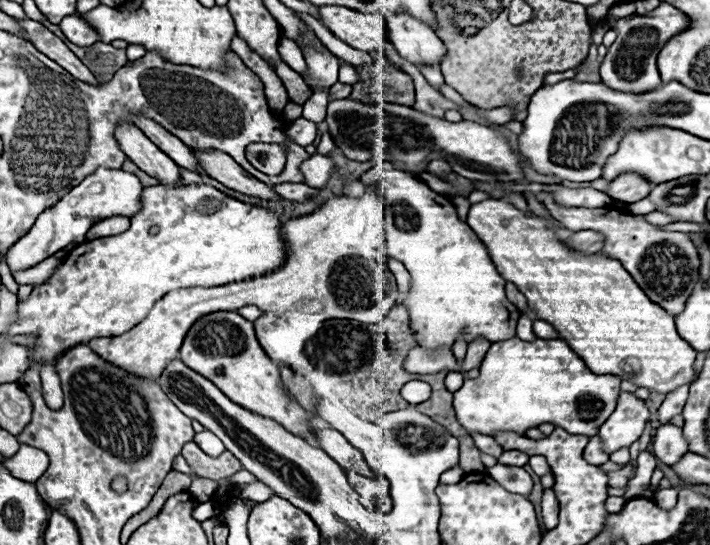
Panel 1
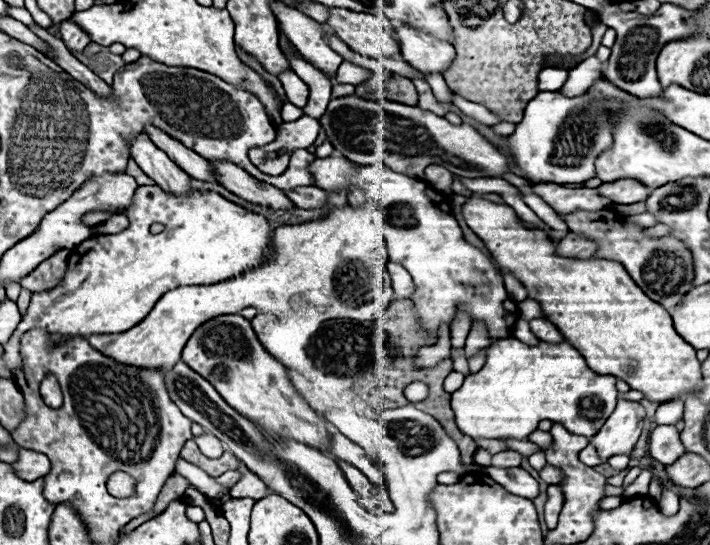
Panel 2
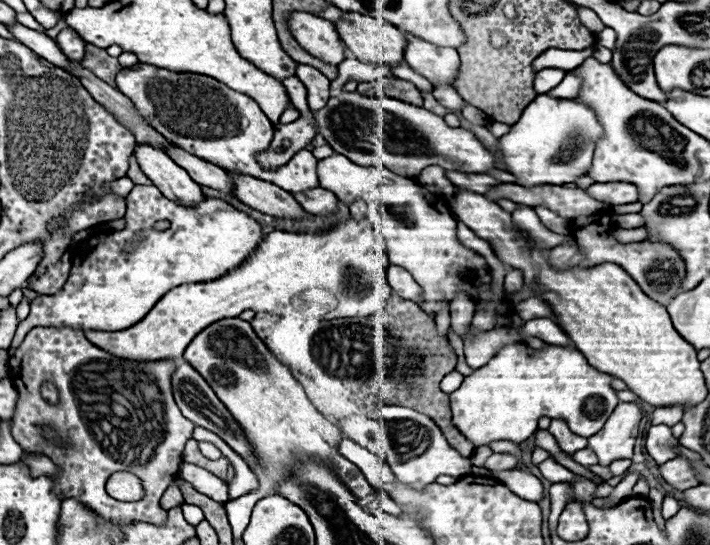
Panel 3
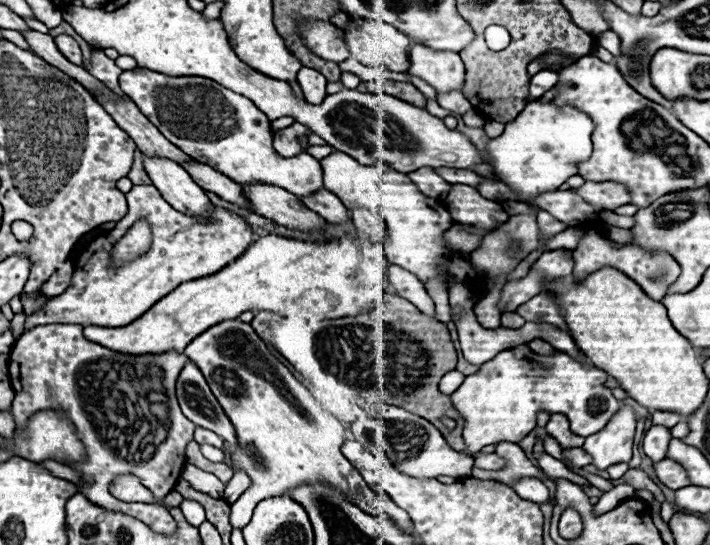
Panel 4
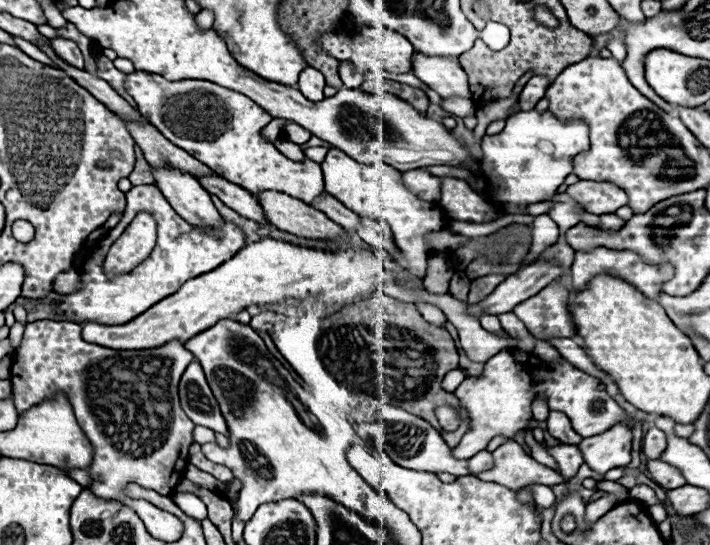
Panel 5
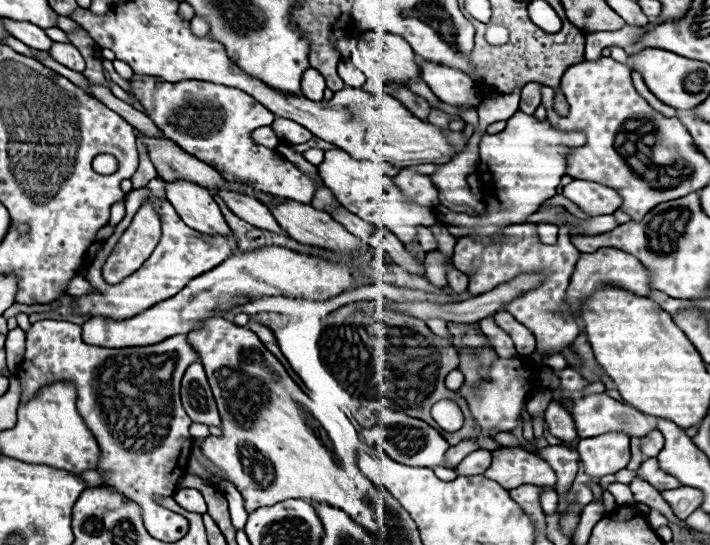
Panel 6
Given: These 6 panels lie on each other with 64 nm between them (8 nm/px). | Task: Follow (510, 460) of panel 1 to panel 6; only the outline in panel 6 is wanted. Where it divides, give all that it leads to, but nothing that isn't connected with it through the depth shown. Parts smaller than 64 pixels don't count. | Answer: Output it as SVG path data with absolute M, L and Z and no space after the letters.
M478 450L472 452L470 456L466 456L466 460L462 460L462 464L458 464L456 472L462 476L474 476L474 474L484 474L490 468L490 452L488 450Z

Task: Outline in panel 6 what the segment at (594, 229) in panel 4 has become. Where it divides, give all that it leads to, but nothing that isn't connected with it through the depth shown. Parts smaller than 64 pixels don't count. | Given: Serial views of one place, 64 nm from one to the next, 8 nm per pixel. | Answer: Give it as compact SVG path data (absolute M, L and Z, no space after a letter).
M600 248L592 254L580 254L580 258L576 262L576 268L574 268L574 274L570 278L570 286L566 290L566 300L568 300L568 306L570 306L570 314L578 316L582 298L590 296L600 284L614 284L614 286L622 286L624 290L630 290L638 296L650 296L650 292L652 292L650 280L652 280L652 272L646 270L640 264L640 260L632 254L628 254L628 252L622 252L622 250L616 250L616 248Z

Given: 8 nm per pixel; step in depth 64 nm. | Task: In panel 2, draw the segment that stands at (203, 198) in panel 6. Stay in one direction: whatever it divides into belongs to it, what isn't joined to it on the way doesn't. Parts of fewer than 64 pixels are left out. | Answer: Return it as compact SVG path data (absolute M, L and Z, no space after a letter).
M140 132L128 142L128 152L130 158L134 158L136 164L150 178L154 178L162 190L174 194L188 194L192 190L188 182L190 176L182 172L160 148L156 148L144 132Z

